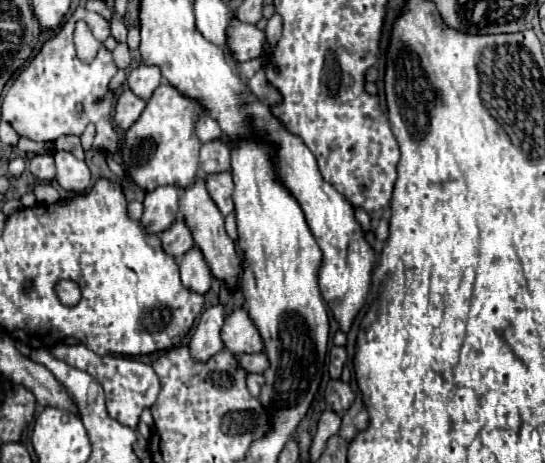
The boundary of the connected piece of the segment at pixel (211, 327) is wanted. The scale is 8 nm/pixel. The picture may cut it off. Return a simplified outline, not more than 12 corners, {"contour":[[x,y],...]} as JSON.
{"contour":[[211,306],[189,340],[191,358],[207,362],[219,350],[225,312]]}

